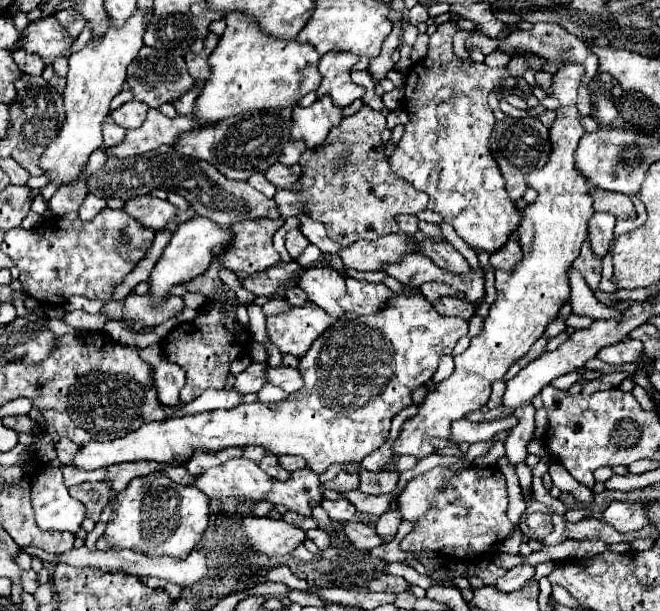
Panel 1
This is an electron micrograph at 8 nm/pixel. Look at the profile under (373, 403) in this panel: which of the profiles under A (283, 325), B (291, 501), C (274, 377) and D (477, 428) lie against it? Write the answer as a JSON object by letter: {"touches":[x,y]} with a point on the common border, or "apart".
{"A":{"touches":[315,340]},"B":{"touches":[312,470]},"C":{"touches":[301,379]},"D":"apart"}

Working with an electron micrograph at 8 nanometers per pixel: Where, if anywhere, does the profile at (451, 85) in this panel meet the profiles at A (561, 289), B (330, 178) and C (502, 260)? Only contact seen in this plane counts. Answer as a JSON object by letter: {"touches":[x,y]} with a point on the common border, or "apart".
{"A":{"touches":[519,221]},"B":{"touches":[408,183]},"C":{"touches":[504,243]}}

